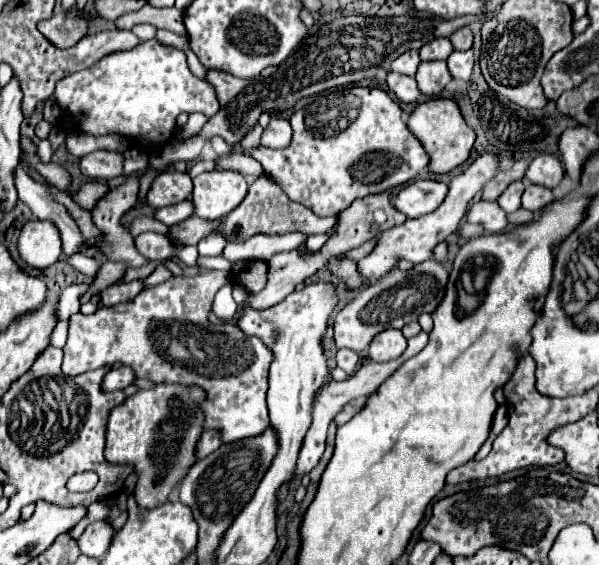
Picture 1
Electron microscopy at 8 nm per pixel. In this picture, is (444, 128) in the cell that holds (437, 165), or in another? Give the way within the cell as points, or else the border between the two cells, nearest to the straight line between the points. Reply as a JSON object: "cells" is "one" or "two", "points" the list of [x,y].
{"cells":"one","points":[[441,147]]}

